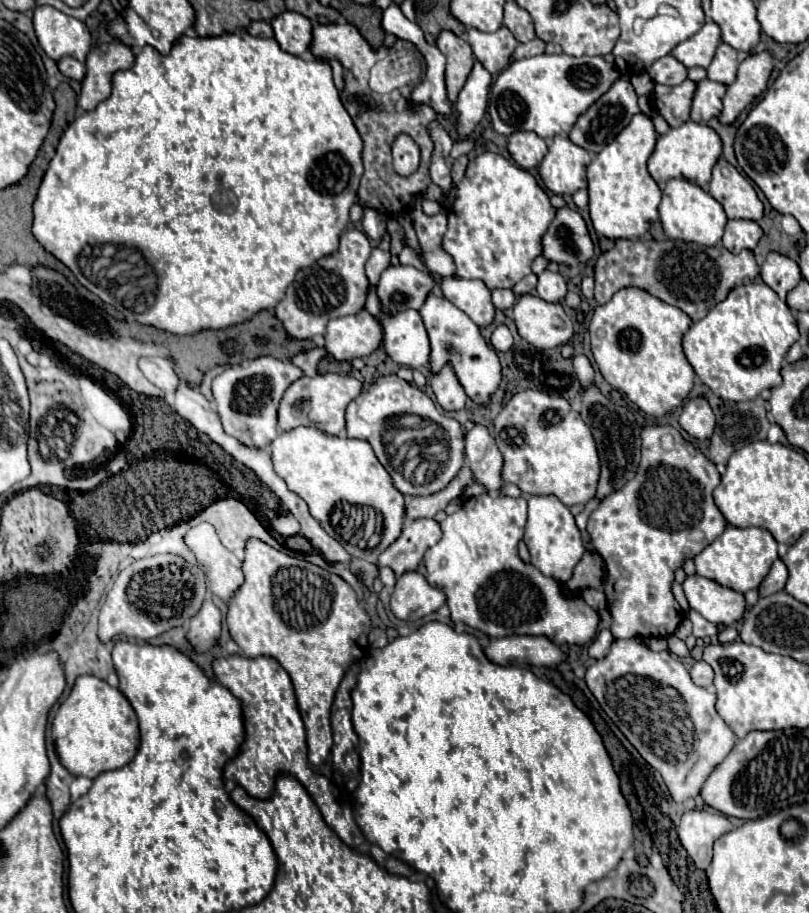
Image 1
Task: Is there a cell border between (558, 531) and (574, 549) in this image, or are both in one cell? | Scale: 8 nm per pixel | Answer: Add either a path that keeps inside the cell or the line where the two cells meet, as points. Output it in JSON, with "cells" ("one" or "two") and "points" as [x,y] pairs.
{"cells":"one","points":[[562,546]]}

